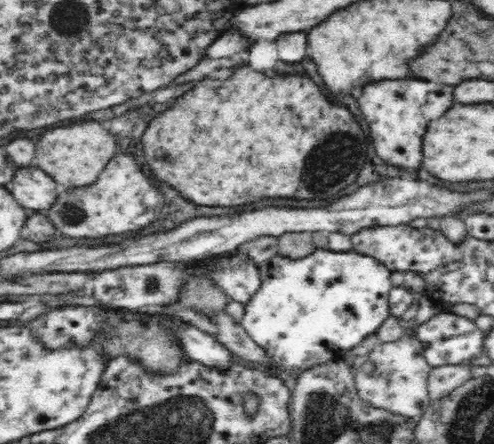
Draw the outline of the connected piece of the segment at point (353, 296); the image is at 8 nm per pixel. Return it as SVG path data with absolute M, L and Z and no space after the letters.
M317 249L310 256L292 259L274 256L257 267L260 286L256 294L245 304L245 313L241 327L268 350L284 367L300 367L304 370L311 366L337 361L343 350L359 345L382 326L390 311L389 292L393 287L390 281L392 271L379 260L358 251L334 252L329 249Z

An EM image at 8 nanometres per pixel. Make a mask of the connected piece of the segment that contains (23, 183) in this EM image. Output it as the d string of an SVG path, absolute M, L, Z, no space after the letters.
M38 168L20 170L14 176L14 182L6 186L16 202L32 213L44 212L54 206L58 198L58 186Z

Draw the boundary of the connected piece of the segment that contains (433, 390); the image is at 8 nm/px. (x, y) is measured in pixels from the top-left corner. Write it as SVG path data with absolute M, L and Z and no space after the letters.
M442 365L433 367L428 375L428 388L433 401L444 398L455 388L466 384L472 378L470 365Z

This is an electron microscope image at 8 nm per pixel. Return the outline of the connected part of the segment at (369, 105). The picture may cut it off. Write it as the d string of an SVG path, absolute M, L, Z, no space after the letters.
M396 80L366 86L366 90L362 90L362 96L358 98L358 106L362 110L364 120L368 122L368 130L378 158L384 164L390 164L406 172L420 170L422 138L428 130L428 124L444 116L444 112L452 108L452 92L454 86L422 80L402 80L402 82Z

